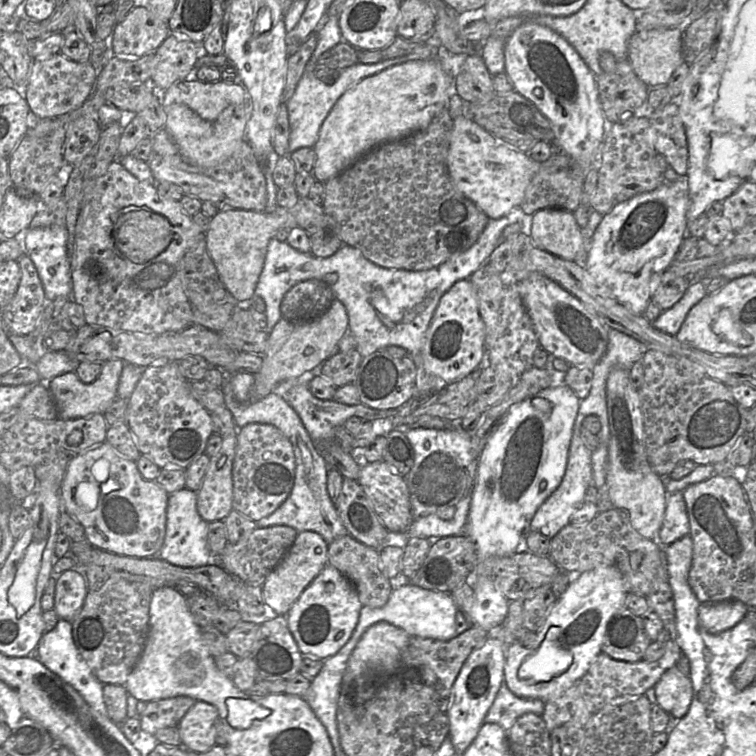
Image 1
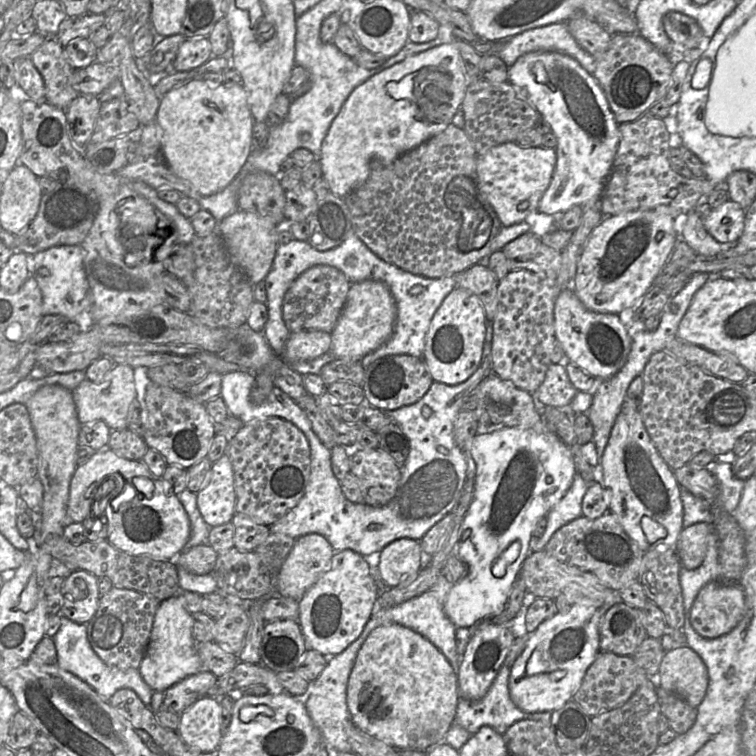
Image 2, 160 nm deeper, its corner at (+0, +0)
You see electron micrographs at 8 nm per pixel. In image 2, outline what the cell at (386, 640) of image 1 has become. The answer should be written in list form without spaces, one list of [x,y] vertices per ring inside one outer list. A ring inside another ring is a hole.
[[[400,624],[382,625],[371,631],[357,654],[347,686],[347,706],[350,713],[350,720],[353,722],[353,724],[361,731],[377,738],[384,744],[396,750],[429,751],[435,745],[445,743],[445,736],[453,724],[456,716],[459,698],[460,695],[457,673],[444,654],[427,638]]]

